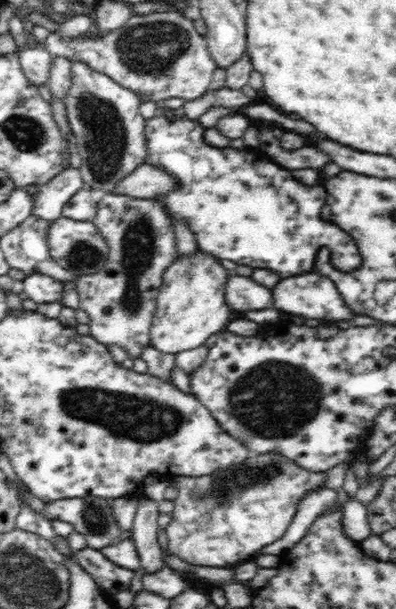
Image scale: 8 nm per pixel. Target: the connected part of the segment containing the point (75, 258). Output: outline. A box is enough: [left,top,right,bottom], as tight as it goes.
[46,217,109,277]

